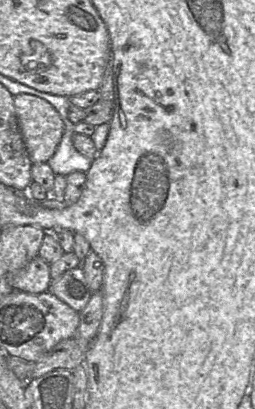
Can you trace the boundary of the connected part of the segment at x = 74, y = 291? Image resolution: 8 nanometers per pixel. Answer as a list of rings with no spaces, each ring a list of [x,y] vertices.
[[[81,266],[66,271],[59,278],[52,279],[48,291],[77,312],[85,308],[93,293]]]

